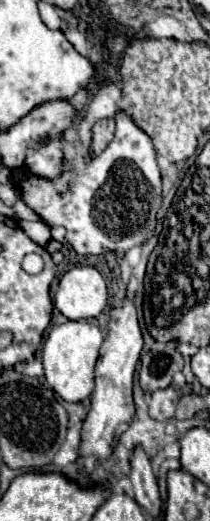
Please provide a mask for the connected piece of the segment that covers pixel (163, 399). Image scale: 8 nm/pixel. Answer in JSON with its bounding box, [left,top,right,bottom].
[148,387,178,421]

